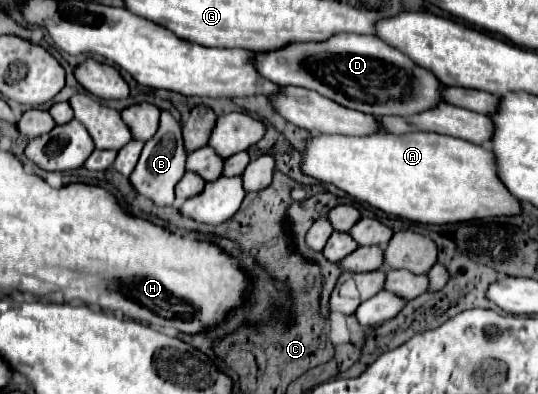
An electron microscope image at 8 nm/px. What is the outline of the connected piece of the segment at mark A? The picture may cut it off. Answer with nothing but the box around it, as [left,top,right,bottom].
[303,132,521,224]

